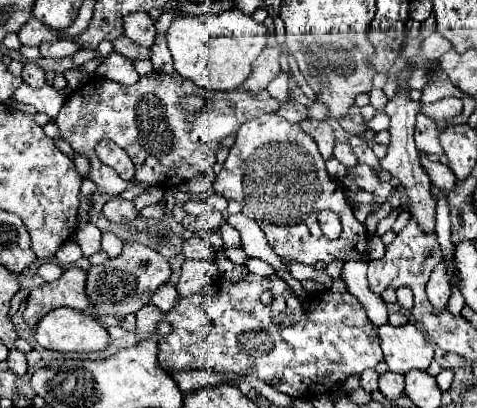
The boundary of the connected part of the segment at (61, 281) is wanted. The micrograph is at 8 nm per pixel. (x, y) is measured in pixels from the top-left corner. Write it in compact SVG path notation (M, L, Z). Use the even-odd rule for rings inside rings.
M70 268L56 282L34 288L28 296L22 318L28 324L28 328L34 330L40 318L44 318L50 310L62 306L74 310L86 310L92 306L90 298L86 296L86 274L80 268Z

